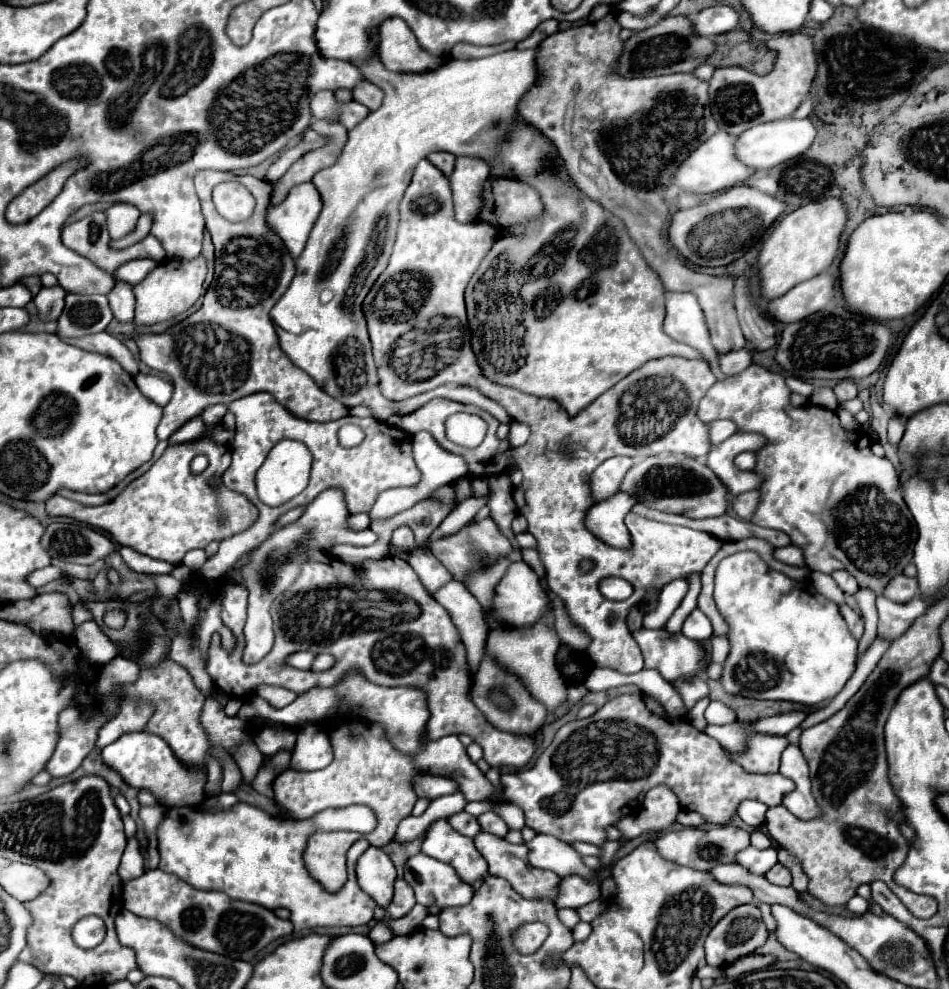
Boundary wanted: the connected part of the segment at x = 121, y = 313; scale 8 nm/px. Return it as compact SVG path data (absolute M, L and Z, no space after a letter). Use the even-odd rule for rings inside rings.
M116 282L114 290L108 294L109 306L118 322L132 322L134 320L135 297L132 286L124 282Z

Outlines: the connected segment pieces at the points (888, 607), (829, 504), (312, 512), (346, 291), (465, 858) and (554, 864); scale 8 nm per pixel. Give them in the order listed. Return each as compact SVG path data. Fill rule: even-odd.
M878 596L878 636L886 640L894 640L906 632L906 628L926 612L926 602L914 598L906 604L896 604L884 596Z
M752 364L746 372L718 380L700 400L698 418L702 422L726 418L738 424L738 432L754 432L766 438L766 444L756 450L754 472L764 476L764 482L758 486L760 504L752 522L762 528L786 532L792 538L792 544L806 554L806 566L810 570L832 574L834 570L846 568L860 586L868 586L876 594L882 594L884 586L912 562L918 528L902 500L900 478L892 462L874 456L870 450L870 436L866 432L844 430L832 410L812 404L800 408L790 406L788 386L781 374Z
M332 488L322 492L312 504L306 506L306 512L302 518L294 524L288 524L274 532L266 542L258 546L258 550L252 554L250 564L242 572L242 584L248 588L248 620L244 626L244 636L246 636L246 648L244 648L244 662L254 664L262 660L272 644L274 644L273 620L268 614L270 604L278 594L282 594L298 576L300 572L300 562L306 558L306 552L314 546L322 550L330 550L336 544L354 544L354 546L370 546L378 540L378 536L372 530L364 532L352 532L346 526L348 518L348 508L346 508L346 498L342 496L342 490Z
M546 20L526 40L518 42L516 50L478 60L450 60L440 68L424 74L391 72L380 62L379 55L370 58L368 62L352 62L368 81L384 90L384 102L376 112L370 112L356 128L348 132L346 150L342 152L338 162L326 170L316 172L316 176L312 178L312 184L322 194L324 208L310 232L304 252L296 260L296 276L290 288L270 310L270 320L284 354L298 368L308 372L326 394L342 402L346 408L364 404L366 408L370 408L372 418L382 422L386 422L398 410L404 410L392 408L392 404L378 390L372 346L368 340L366 320L362 316L362 300L366 298L380 272L388 266L398 228L398 204L410 184L416 164L430 152L442 150L454 156L478 156L490 166L494 162L496 144L504 136L504 120L518 118L516 102L536 82L536 46L554 32L558 32L558 22ZM340 348L346 348L346 354L350 354L350 368L336 364L334 356L342 354L338 352Z
M436 820L430 826L422 842L422 852L450 864L468 884L474 884L476 880L484 880L488 876L484 856L476 850L472 838L458 834L448 824L448 820Z
M538 834L526 846L528 846L530 866L552 870L558 876L580 874L584 878L590 878L590 876L596 874L594 870L590 870L588 866L582 864L580 854L574 848L570 848L566 842L560 842L560 840L552 838L552 836Z

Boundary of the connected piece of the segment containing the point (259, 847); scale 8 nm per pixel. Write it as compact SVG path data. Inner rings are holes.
M236 802L228 810L194 808L170 808L158 826L158 868L180 876L186 884L198 890L218 890L234 900L260 904L268 910L288 908L296 934L304 934L316 928L332 926L360 926L372 920L376 902L366 896L356 884L354 864L358 856L368 848L362 842L354 842L348 850L348 880L330 896L326 888L310 880L306 872L304 850L308 838L318 832L332 830L374 830L376 816L368 806L350 806L324 810L314 820L274 820L262 808Z

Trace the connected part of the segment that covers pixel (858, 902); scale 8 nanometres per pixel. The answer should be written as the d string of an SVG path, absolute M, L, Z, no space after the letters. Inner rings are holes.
M854 896L854 898L850 898L850 902L848 902L848 910L850 910L852 914L864 914L864 912L868 910L868 906L870 906L870 902L868 902L866 898L862 898L862 896Z

